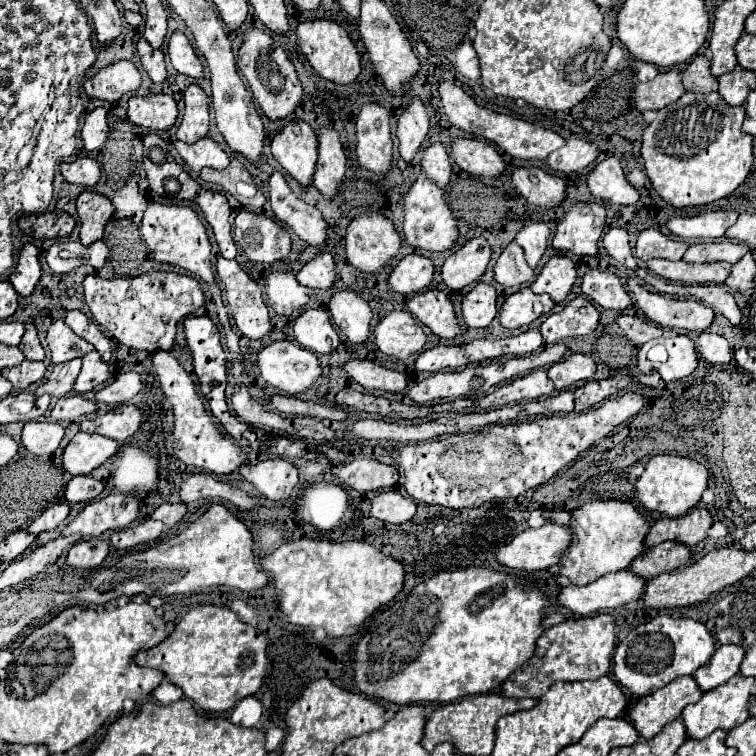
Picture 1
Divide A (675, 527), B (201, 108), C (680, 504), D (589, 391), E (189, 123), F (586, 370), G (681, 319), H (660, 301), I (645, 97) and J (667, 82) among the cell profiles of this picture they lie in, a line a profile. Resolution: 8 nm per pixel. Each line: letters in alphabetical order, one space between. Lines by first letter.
A
B E
C
D
F
G H
I J

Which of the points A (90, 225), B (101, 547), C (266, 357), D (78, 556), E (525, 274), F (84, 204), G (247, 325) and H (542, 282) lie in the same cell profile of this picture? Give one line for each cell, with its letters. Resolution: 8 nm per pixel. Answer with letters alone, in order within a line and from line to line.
A F
B D
C
E
G
H

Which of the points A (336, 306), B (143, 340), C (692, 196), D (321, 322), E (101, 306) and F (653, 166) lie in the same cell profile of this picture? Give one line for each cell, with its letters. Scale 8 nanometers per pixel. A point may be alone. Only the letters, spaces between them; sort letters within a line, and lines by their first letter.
A
B E
C F
D

